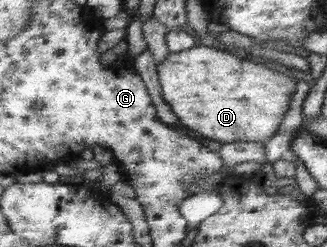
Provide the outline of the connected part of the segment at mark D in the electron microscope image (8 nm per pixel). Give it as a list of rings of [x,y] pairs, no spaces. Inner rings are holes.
[[[203,45],[183,52],[171,52],[166,61],[158,65],[157,70],[164,99],[172,106],[173,113],[180,117],[184,128],[221,144],[267,142],[278,132],[284,115],[291,110],[291,103],[297,92],[296,78],[270,70],[259,64],[258,59],[251,60],[234,52],[221,52],[217,48]]]

